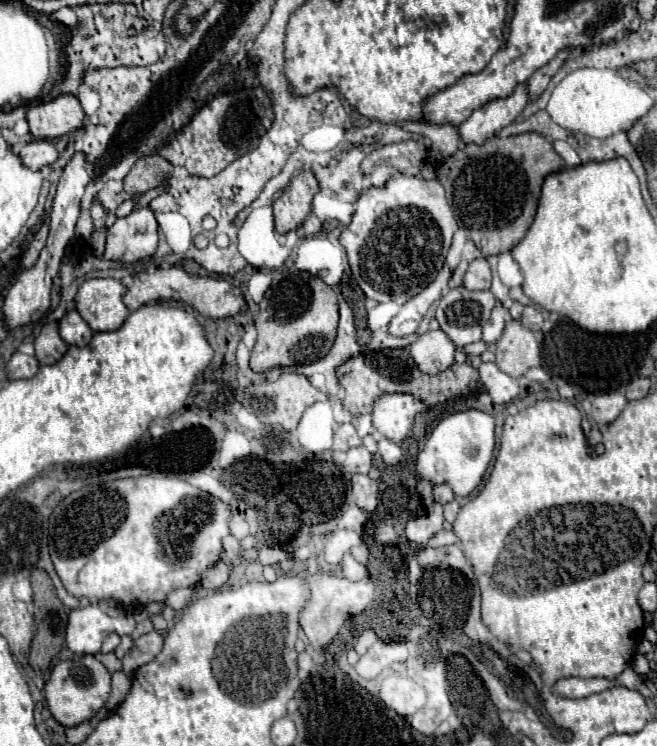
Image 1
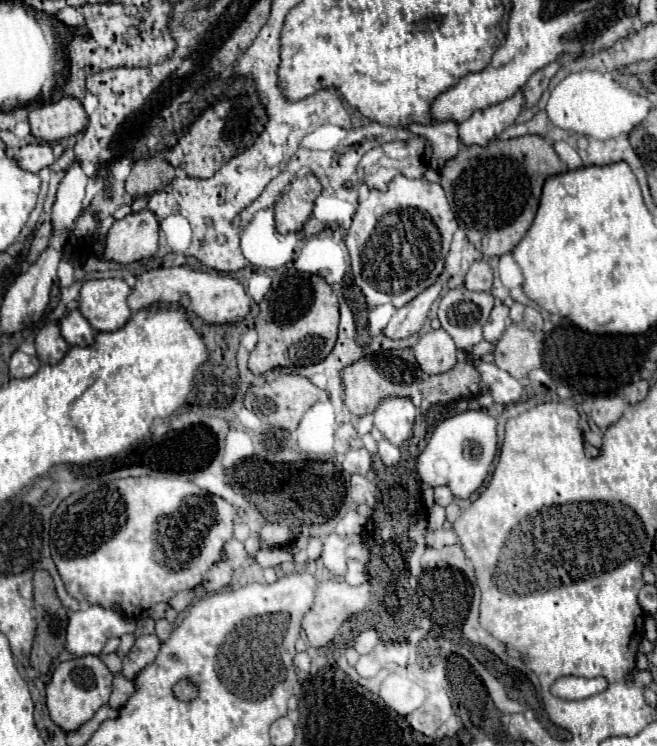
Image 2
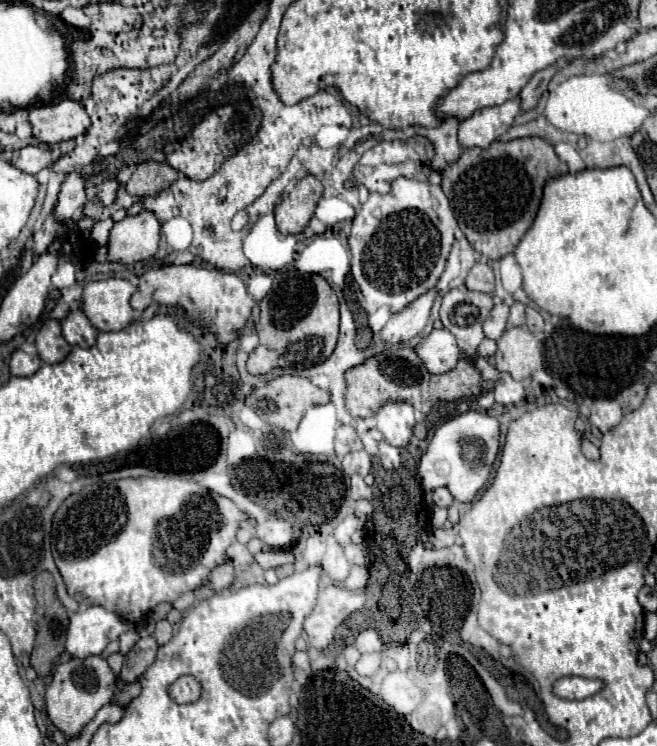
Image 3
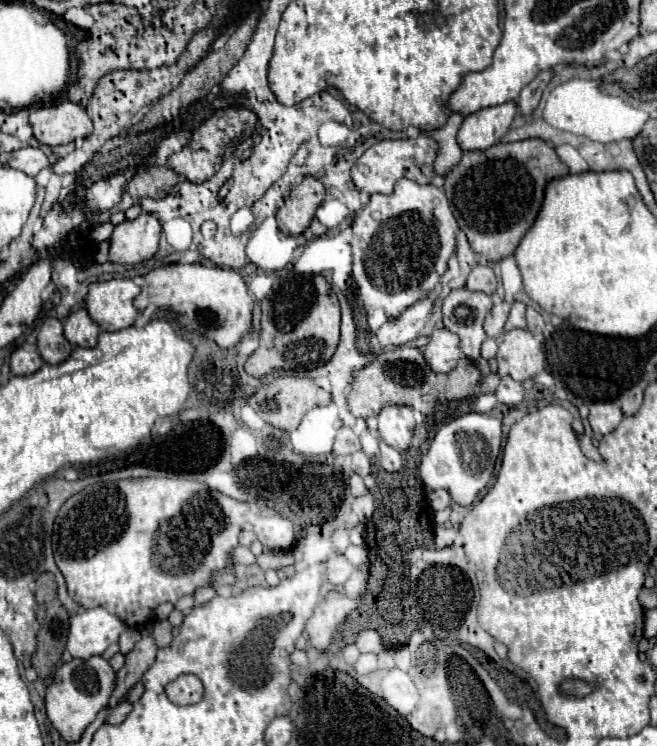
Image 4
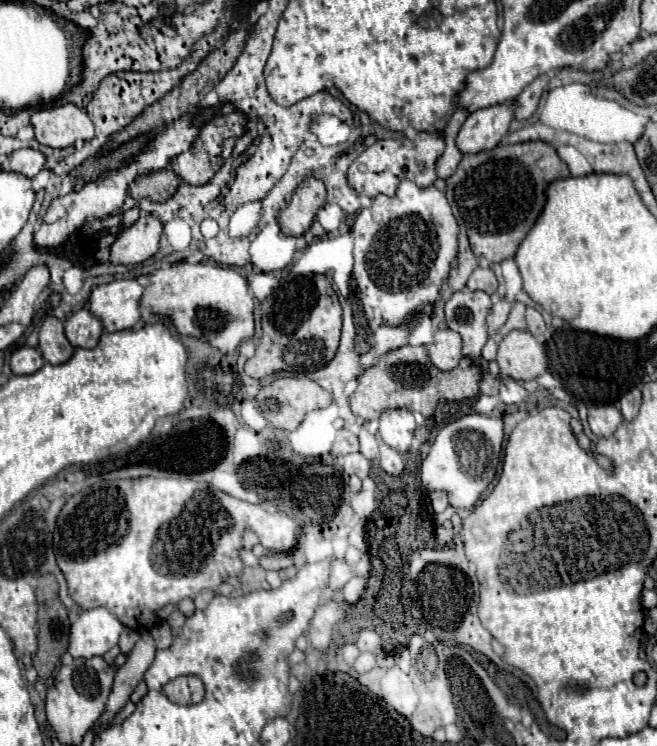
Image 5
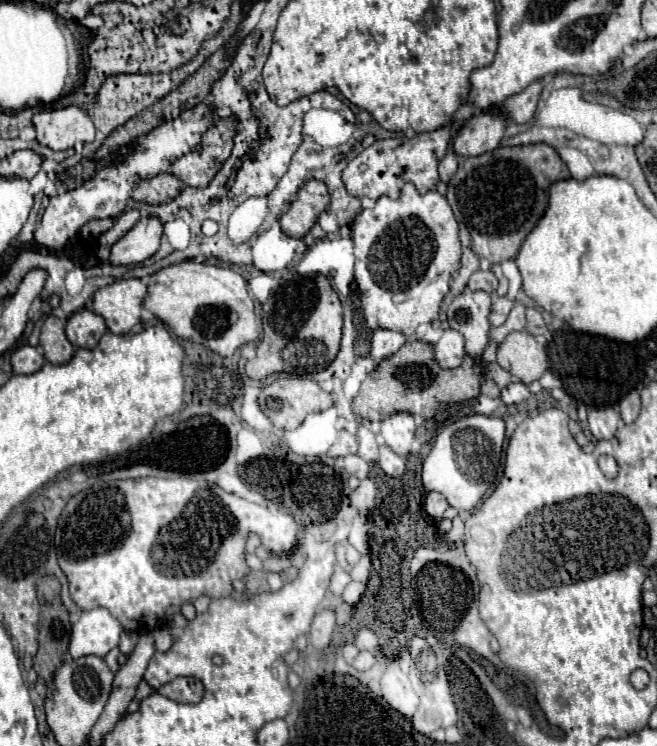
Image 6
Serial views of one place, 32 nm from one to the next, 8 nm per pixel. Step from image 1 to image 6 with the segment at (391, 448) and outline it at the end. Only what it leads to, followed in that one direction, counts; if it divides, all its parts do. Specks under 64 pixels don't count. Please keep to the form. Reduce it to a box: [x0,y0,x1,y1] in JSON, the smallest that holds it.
[378,446,404,476]

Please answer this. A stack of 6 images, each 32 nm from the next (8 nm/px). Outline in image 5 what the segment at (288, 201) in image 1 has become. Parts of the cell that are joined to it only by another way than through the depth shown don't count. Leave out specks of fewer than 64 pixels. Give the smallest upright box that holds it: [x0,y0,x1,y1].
[278,178,326,236]

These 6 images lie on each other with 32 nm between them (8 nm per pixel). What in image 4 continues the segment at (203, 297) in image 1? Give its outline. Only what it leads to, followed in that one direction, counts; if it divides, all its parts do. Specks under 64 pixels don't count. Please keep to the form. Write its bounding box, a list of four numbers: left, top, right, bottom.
[134,264,254,348]

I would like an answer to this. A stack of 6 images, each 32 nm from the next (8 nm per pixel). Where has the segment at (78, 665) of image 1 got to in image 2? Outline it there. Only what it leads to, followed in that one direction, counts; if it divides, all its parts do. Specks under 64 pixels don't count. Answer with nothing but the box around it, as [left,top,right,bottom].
[46,656,112,730]

